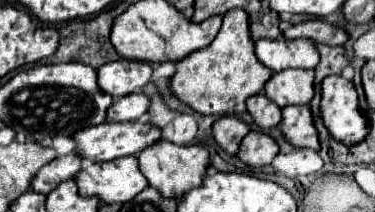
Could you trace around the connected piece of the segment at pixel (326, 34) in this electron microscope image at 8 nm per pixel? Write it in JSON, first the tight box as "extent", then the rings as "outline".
{"extent":[284,20,346,46],"outline":[[[308,20],[308,22],[300,22],[292,28],[288,28],[284,32],[286,40],[296,40],[296,38],[310,38],[312,42],[322,42],[328,46],[342,46],[346,42],[346,32],[338,26],[326,24],[322,20]]]}

